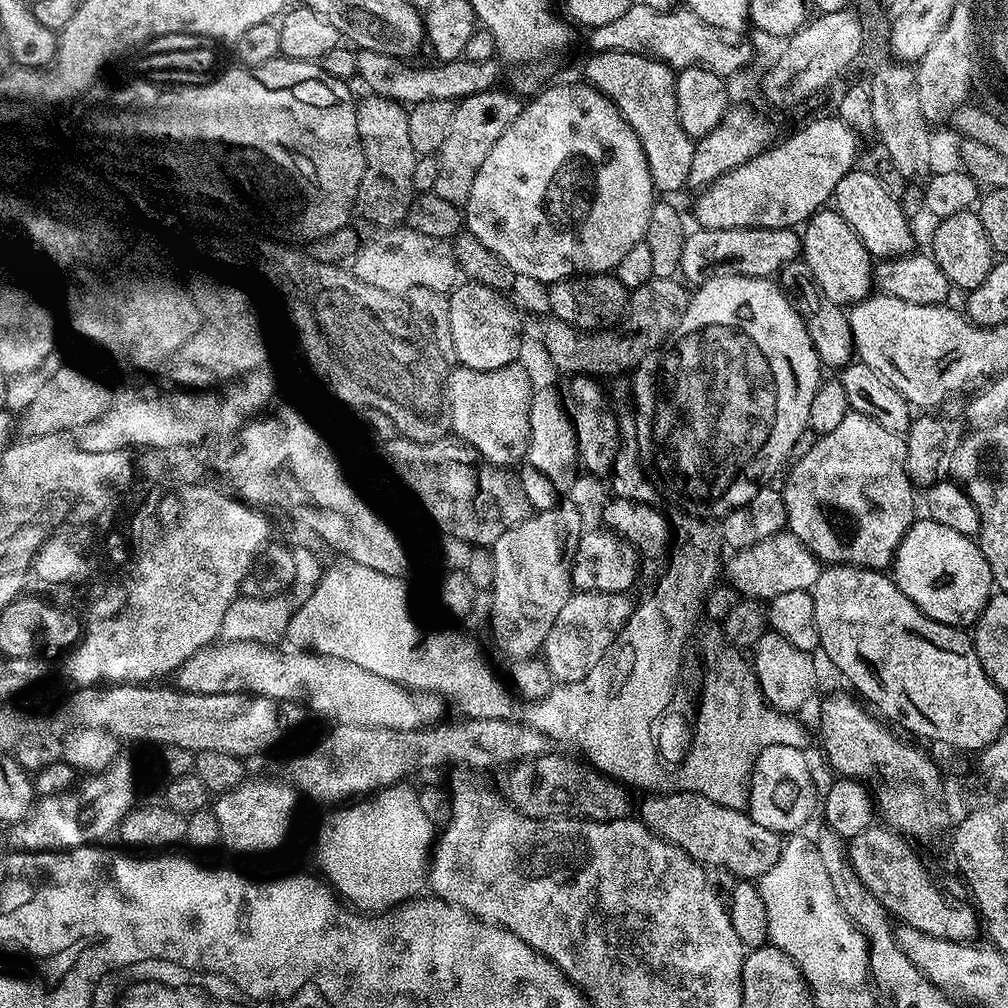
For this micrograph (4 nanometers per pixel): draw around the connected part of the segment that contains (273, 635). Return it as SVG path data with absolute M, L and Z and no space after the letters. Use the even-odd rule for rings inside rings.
M295 545L292 548L291 557L294 565L294 579L286 592L271 596L268 599L254 599L252 597L240 596L226 610L226 615L219 628L218 638L221 643L234 644L258 644L273 647L284 637L286 627L290 619L298 612L299 607L310 598L317 588L324 569L323 562L308 548Z

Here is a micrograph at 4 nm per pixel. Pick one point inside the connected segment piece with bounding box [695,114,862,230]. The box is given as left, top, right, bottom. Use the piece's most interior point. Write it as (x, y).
(783, 187)

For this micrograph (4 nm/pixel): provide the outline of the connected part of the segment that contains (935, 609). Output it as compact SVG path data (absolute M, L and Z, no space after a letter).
M927 518L917 519L900 545L894 561L894 579L902 594L906 594L922 614L955 628L975 625L994 595L992 567L986 562L979 543L966 534L958 534L958 530L950 530L950 526L942 526L942 522Z

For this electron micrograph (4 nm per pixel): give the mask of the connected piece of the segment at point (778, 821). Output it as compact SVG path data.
M770 746L759 757L752 773L752 793L748 796L750 820L766 830L781 834L796 832L808 824L808 819L818 812L816 780L812 777L809 753L794 746Z

